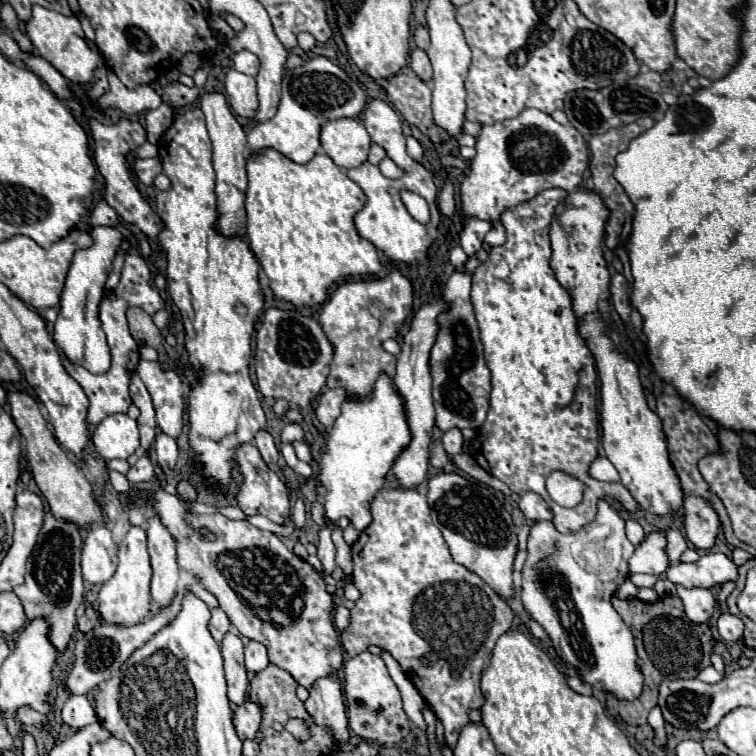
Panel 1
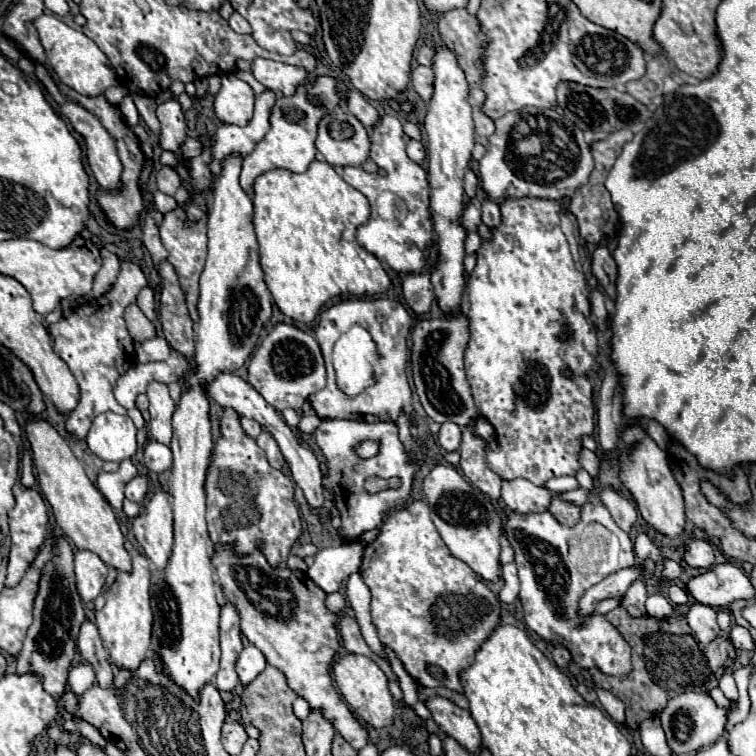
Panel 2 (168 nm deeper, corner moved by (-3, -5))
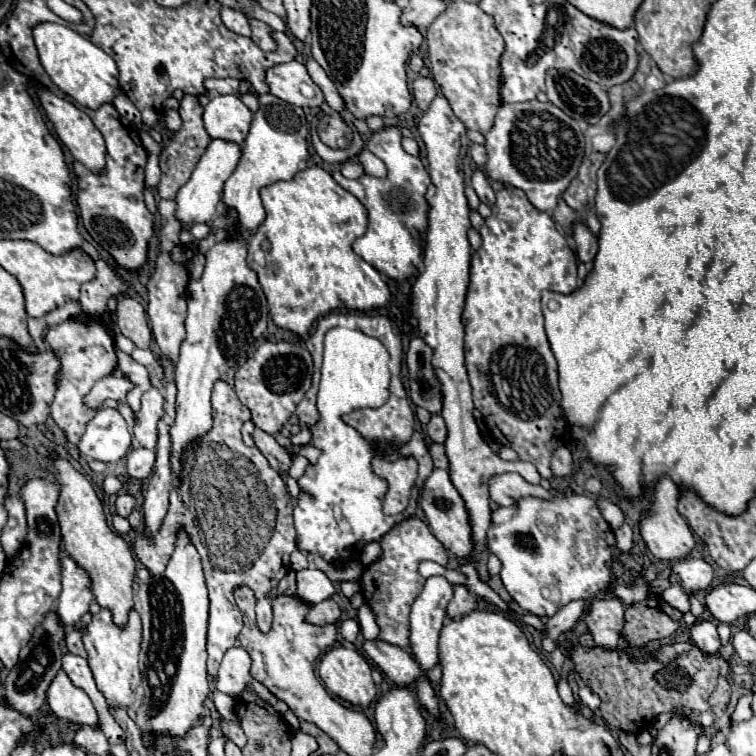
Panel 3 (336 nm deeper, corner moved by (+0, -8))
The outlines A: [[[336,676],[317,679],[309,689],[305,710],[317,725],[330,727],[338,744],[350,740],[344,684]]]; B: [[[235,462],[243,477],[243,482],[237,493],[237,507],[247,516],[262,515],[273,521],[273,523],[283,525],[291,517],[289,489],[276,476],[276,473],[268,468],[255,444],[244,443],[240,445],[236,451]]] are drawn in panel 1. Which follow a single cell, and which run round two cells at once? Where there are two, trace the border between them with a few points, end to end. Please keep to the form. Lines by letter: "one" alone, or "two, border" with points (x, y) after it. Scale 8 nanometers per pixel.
A: one
B: one

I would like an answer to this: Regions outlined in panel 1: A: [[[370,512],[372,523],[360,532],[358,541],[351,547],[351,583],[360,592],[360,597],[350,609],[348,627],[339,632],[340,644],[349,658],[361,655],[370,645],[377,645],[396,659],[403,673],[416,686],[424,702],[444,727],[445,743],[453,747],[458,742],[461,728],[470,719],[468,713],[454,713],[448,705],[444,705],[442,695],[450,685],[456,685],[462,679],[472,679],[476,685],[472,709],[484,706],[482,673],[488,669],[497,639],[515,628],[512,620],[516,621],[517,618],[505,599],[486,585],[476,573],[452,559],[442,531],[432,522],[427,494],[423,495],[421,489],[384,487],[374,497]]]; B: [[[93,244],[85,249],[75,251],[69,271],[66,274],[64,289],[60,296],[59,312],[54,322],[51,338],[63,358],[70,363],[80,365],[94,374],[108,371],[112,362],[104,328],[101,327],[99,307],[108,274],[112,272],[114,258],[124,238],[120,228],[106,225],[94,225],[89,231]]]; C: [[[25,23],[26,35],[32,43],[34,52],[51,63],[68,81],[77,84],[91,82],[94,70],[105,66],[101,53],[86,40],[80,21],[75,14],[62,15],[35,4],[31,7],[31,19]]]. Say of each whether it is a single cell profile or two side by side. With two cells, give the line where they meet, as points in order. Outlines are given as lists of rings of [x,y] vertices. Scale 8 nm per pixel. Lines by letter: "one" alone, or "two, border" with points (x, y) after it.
A: one
B: one
C: one

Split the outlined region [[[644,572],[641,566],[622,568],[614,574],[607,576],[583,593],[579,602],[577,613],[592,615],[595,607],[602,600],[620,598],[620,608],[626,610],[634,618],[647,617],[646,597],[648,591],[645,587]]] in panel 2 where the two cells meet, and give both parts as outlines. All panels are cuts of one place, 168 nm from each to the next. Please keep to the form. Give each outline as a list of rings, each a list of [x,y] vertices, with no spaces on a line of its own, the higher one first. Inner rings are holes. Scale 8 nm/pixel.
[[[641,566],[622,568],[614,574],[607,576],[607,579],[601,580],[591,588],[583,593],[579,602],[577,613],[580,615],[592,615],[595,607],[601,603],[602,600],[611,598],[620,598],[630,585],[637,581],[637,579],[644,579],[644,572]]]
[[[637,579],[620,596],[620,608],[626,610],[634,618],[647,617],[646,597],[648,597],[648,591],[645,586],[642,579]]]

